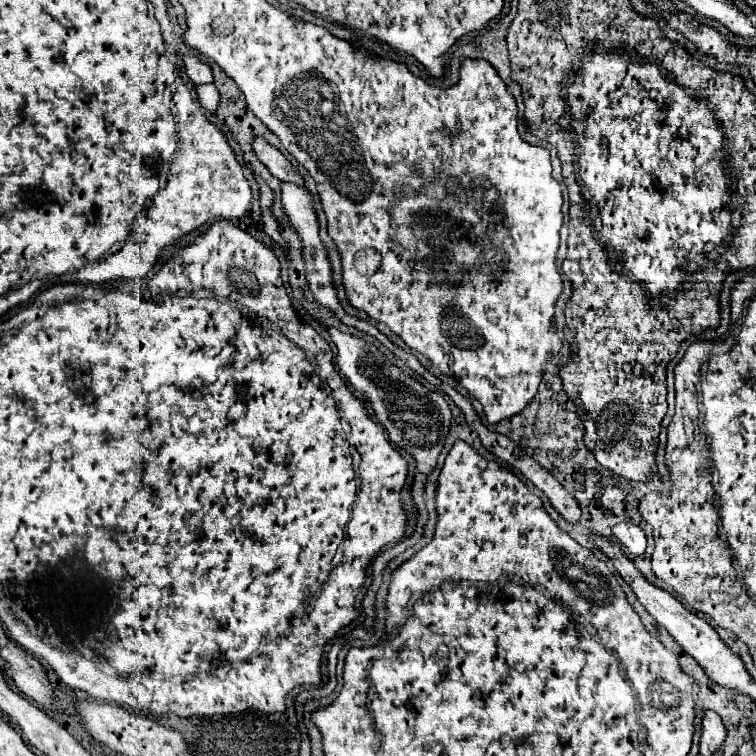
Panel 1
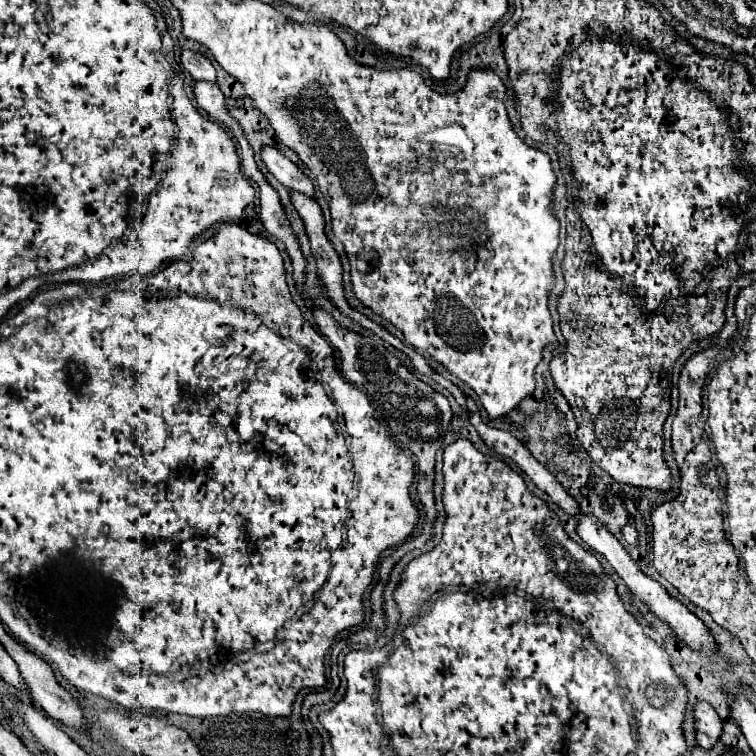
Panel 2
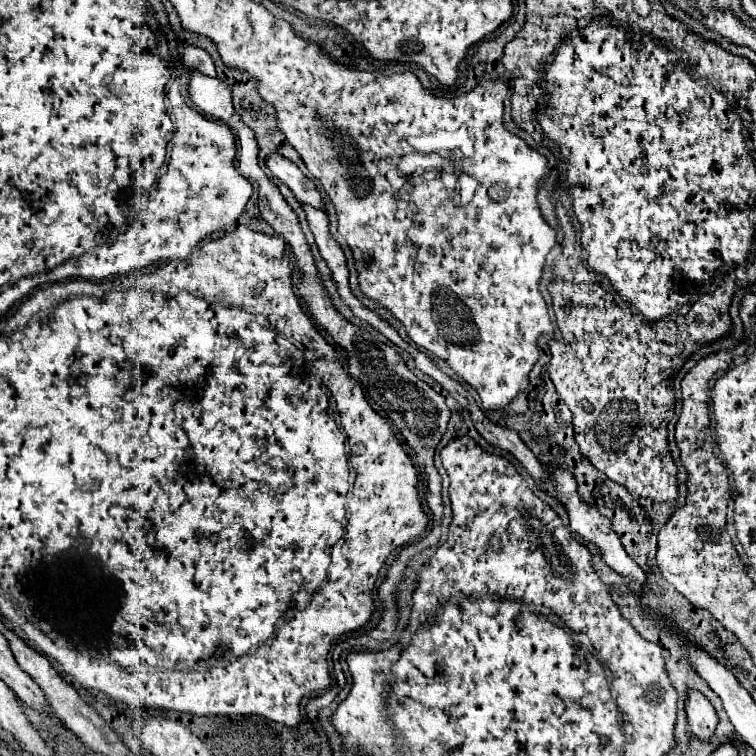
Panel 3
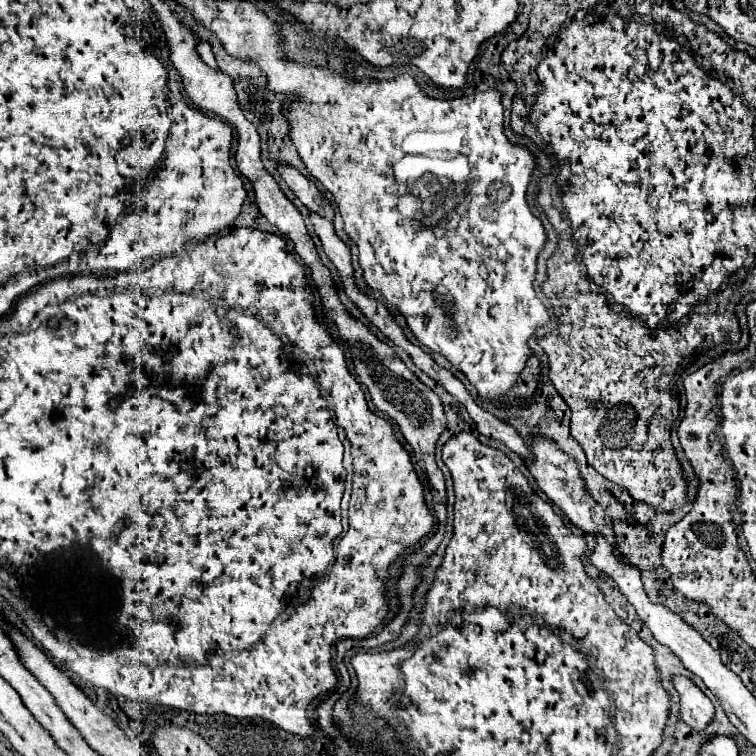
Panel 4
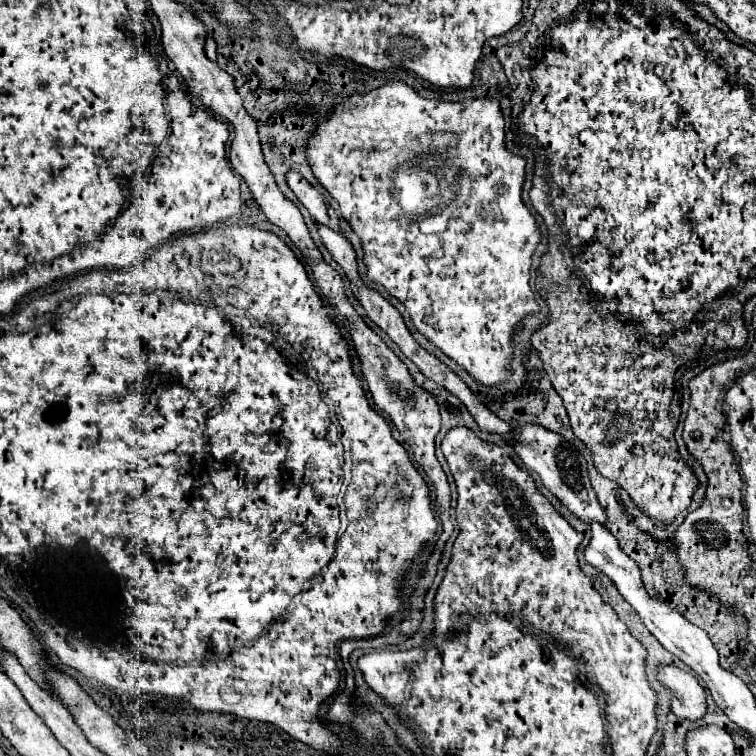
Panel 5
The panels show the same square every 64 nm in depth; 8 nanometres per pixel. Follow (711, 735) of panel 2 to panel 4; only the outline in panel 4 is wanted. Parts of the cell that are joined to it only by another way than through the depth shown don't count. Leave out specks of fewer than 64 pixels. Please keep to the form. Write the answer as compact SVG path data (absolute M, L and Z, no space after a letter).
M672 676L672 684L680 694L680 718L692 730L704 730L714 718L710 698L686 676Z

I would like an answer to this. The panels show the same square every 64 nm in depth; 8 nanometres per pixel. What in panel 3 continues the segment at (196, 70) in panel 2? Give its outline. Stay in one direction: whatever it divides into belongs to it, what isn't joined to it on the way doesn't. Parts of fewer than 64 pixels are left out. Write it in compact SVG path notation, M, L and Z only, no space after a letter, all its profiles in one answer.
M186 46L184 60L186 60L192 68L196 68L196 70L208 74L208 76L210 76L210 72L216 72L216 70L214 70L212 56L210 56L204 48L200 48L200 46Z

